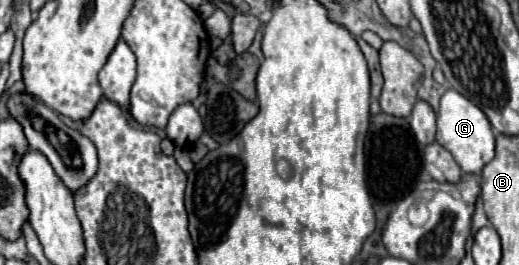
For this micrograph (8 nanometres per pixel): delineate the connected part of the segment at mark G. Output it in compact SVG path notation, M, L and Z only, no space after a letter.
M446 90L442 94L436 124L436 142L454 156L464 174L480 174L480 170L494 158L494 132L486 114L456 90Z

